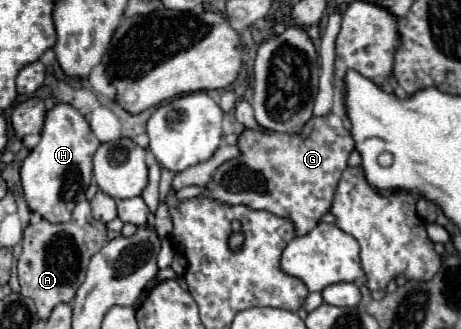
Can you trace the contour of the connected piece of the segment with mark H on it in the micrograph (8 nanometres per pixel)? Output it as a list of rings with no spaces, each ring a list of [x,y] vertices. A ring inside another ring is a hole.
[[[53,104],[45,114],[41,142],[29,152],[21,166],[21,184],[29,208],[49,222],[67,222],[73,206],[85,198],[85,190],[91,184],[91,158],[99,144],[79,110],[71,104]]]

